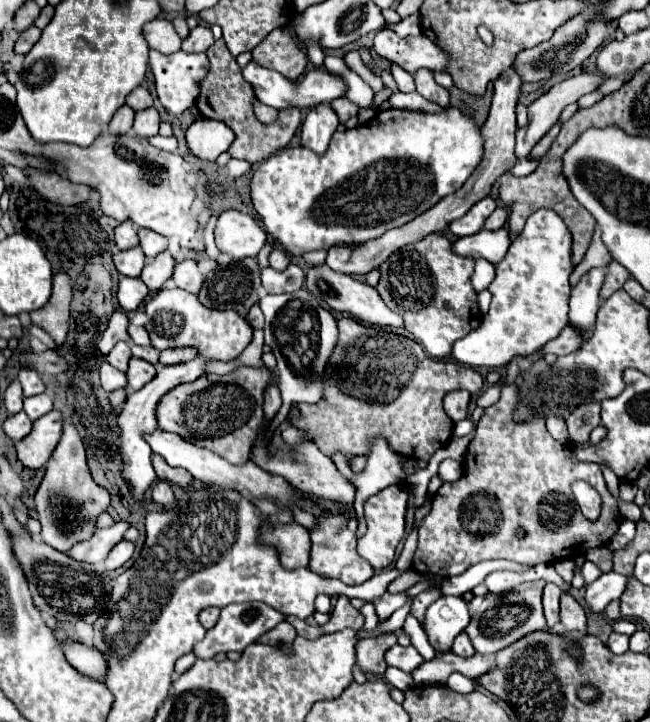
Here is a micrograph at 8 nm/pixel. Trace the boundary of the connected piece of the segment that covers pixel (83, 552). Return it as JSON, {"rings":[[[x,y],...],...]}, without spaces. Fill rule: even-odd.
{"rings":[[[118,520],[108,530],[106,528],[104,530],[96,530],[90,540],[76,544],[68,554],[74,560],[80,560],[80,562],[100,564],[100,562],[106,560],[106,554],[110,554],[110,548],[114,548],[124,538],[124,532],[128,528],[130,528],[128,520]]]}

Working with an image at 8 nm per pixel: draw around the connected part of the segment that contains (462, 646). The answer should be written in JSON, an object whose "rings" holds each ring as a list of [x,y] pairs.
{"rings":[[[464,632],[456,636],[456,640],[454,640],[454,644],[452,644],[452,652],[458,654],[458,656],[462,656],[462,658],[470,658],[470,656],[476,654],[470,638],[468,638]]]}

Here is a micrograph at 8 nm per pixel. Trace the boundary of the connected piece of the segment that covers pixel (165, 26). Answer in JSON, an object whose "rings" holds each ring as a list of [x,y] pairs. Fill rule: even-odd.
{"rings":[[[156,18],[144,24],[144,38],[152,50],[162,54],[174,54],[180,50],[182,38],[176,34],[174,26],[166,18]]]}

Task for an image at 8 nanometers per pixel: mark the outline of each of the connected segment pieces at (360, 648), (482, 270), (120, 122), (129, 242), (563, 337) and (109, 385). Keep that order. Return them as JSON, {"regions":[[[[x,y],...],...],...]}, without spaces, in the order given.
{"regions":[[[[384,634],[378,638],[366,638],[360,640],[356,646],[356,666],[364,674],[384,674],[386,672],[386,662],[384,662],[384,652],[398,642],[398,634]]],[[[476,260],[476,266],[474,266],[474,274],[472,274],[472,286],[476,292],[482,292],[484,288],[488,288],[488,284],[492,282],[494,278],[494,266],[486,260]]],[[[124,104],[122,108],[118,108],[114,118],[110,120],[110,130],[108,132],[114,134],[114,136],[122,136],[122,134],[130,132],[132,122],[134,122],[134,110]]],[[[122,222],[114,228],[114,236],[116,236],[116,246],[120,250],[138,246],[138,234],[136,234],[136,226],[132,222]]],[[[568,324],[568,326],[558,334],[558,338],[550,340],[550,342],[542,348],[542,352],[546,352],[546,354],[552,352],[552,354],[556,354],[556,356],[566,356],[566,354],[578,350],[580,344],[582,344],[582,336]]],[[[102,362],[100,366],[100,380],[102,380],[102,388],[106,392],[112,392],[112,390],[118,390],[118,388],[124,388],[128,382],[126,382],[126,374],[116,370],[114,366],[110,366],[108,362]]]]}

